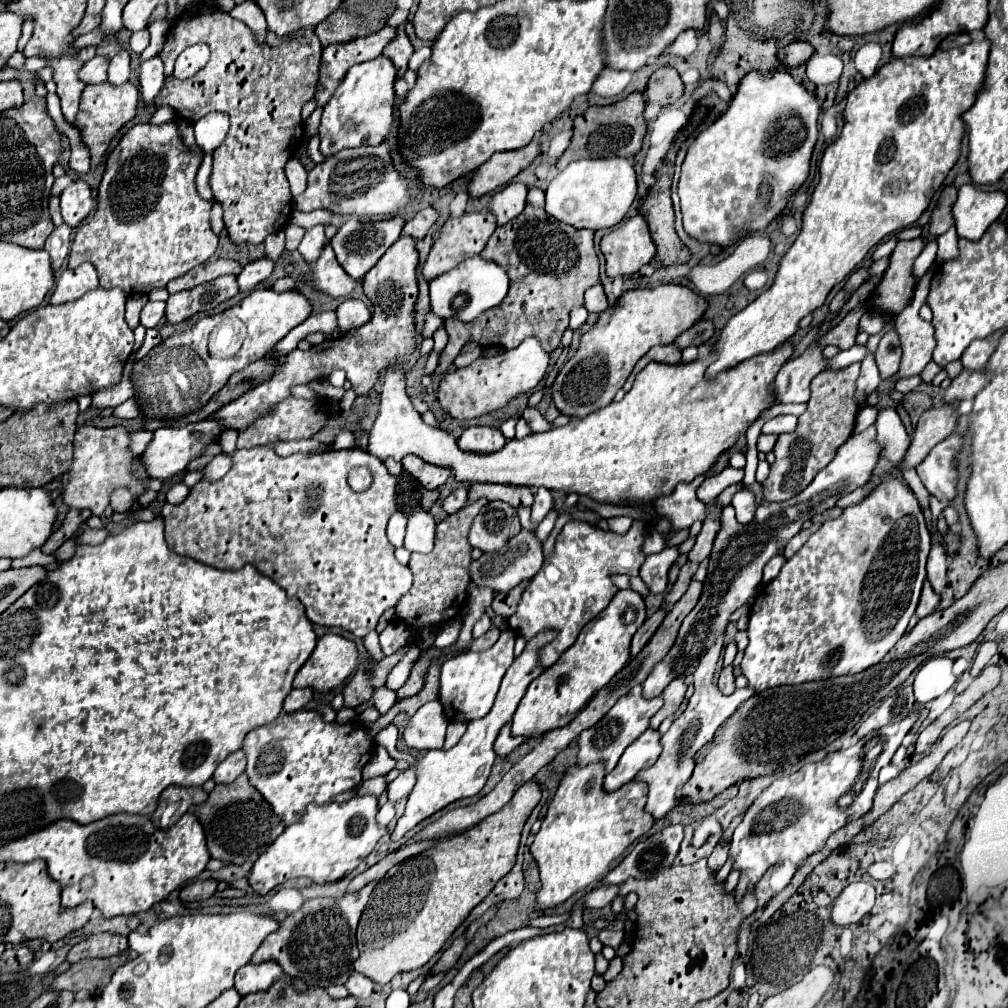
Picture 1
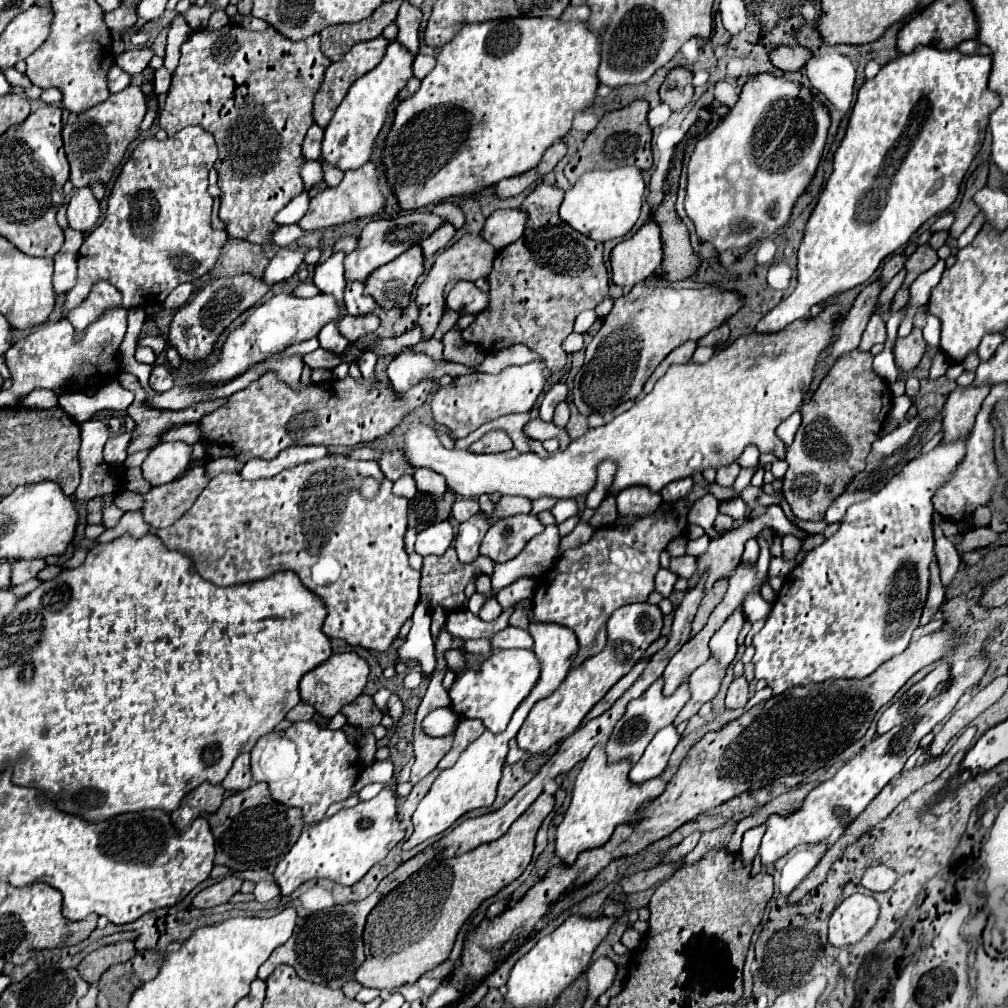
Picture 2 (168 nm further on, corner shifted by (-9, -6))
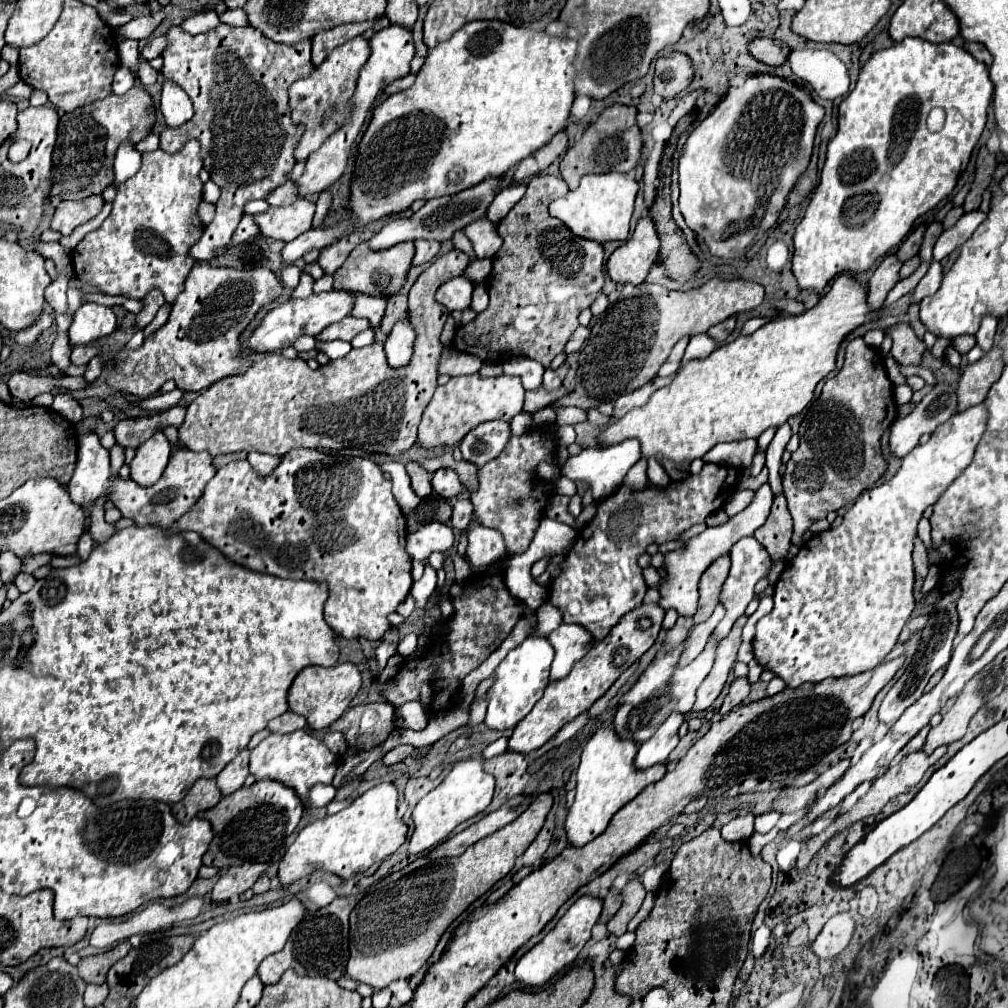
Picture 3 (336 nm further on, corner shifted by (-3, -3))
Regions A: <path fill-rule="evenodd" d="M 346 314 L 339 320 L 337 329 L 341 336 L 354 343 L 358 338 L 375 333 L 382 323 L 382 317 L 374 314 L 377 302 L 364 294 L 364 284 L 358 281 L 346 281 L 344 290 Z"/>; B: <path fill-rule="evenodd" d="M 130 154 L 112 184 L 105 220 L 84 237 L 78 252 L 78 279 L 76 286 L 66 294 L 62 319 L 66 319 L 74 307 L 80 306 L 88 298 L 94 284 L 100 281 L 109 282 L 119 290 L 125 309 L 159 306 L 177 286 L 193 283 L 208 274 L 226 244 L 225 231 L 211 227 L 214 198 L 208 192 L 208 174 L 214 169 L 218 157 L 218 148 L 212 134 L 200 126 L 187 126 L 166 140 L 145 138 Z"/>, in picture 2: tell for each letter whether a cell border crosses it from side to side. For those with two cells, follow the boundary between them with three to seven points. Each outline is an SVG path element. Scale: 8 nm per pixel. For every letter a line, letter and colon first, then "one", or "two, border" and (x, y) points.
A: two, border (373, 313), (365, 315), (346, 314)
B: one

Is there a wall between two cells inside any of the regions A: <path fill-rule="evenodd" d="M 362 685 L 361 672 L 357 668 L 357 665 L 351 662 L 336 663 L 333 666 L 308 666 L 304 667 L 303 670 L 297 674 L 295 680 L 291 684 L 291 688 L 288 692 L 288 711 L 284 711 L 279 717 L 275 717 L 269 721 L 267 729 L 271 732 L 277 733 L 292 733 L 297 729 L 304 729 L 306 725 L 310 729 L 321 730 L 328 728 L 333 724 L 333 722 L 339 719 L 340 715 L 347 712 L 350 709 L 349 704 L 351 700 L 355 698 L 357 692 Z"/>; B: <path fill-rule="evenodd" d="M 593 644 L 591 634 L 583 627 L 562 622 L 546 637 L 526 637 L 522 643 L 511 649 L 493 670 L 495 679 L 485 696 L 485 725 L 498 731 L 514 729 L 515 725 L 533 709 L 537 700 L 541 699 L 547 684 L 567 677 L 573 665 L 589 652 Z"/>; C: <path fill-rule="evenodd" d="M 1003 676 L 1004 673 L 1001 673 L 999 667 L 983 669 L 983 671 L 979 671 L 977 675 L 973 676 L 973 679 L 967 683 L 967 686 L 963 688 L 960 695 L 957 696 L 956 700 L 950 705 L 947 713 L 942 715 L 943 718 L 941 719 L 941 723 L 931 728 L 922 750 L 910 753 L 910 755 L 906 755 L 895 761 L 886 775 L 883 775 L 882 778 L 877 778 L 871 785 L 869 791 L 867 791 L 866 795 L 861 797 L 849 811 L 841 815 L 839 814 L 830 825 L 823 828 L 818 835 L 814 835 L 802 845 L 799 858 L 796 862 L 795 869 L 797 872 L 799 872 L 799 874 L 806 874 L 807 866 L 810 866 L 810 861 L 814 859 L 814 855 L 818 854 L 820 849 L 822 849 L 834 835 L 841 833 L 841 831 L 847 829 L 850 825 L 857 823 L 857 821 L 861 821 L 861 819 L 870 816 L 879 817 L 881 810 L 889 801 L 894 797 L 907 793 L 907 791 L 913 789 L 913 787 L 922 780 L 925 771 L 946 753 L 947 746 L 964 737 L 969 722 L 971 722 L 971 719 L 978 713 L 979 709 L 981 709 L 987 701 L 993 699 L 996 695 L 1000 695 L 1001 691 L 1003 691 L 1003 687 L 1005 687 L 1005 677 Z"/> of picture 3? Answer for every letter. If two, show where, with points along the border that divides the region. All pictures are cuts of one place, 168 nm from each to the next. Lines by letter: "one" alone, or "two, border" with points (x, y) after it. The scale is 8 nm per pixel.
A: two, border (289, 710), (294, 709), (298, 712), (306, 720), (307, 724)
B: two, border (547, 636), (546, 639), (553, 649), (553, 658), (548, 675), (550, 680)
C: two, border (946, 746), (940, 745), (930, 754), (926, 754), (921, 750)

